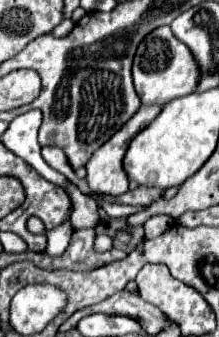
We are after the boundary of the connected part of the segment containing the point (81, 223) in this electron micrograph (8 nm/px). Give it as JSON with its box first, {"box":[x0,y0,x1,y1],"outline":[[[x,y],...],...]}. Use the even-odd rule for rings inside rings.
{"box":[67,181,99,229],"outline":[[[70,181],[67,183],[67,192],[73,202],[73,212],[70,220],[74,229],[94,228],[99,218],[97,202],[82,194]]]}

